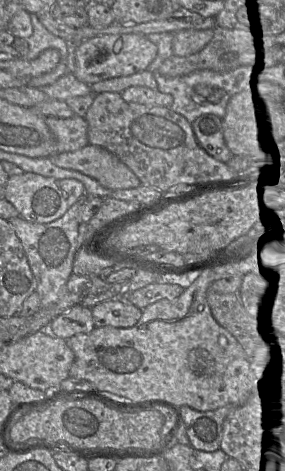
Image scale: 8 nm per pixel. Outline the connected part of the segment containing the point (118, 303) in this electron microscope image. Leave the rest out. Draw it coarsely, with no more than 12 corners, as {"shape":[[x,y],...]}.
{"shape":[[128,300],[91,307],[95,327],[129,328],[142,309]]}

